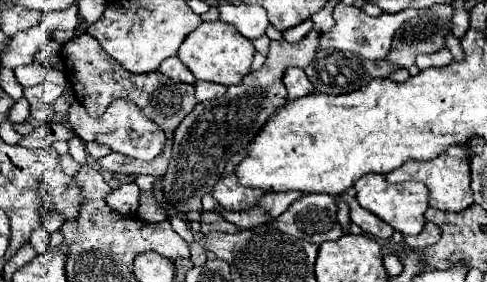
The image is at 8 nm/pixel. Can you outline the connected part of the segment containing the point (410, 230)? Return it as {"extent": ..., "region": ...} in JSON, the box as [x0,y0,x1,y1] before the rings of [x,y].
{"extent":[356,174,428,234],"region":[[[366,174],[362,176],[356,184],[356,200],[360,202],[362,208],[368,212],[376,214],[380,220],[390,224],[394,230],[402,234],[420,234],[426,220],[424,212],[428,208],[428,188],[420,182],[402,182],[402,184],[392,184],[388,182],[382,174]]]}

